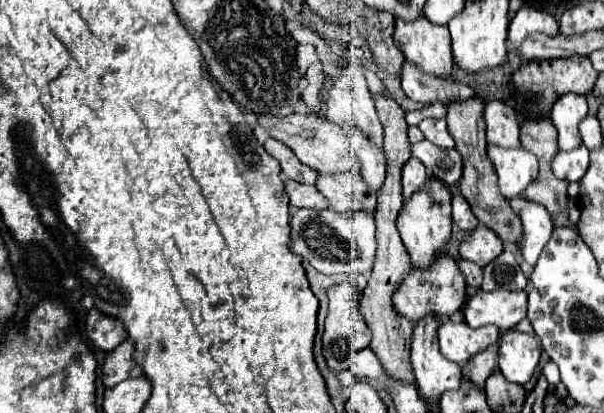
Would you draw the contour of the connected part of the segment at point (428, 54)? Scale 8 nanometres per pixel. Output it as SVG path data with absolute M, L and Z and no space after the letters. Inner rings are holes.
M419 18L417 22L395 22L395 44L423 74L435 78L451 78L453 54L451 36L447 28L433 26L429 20Z

